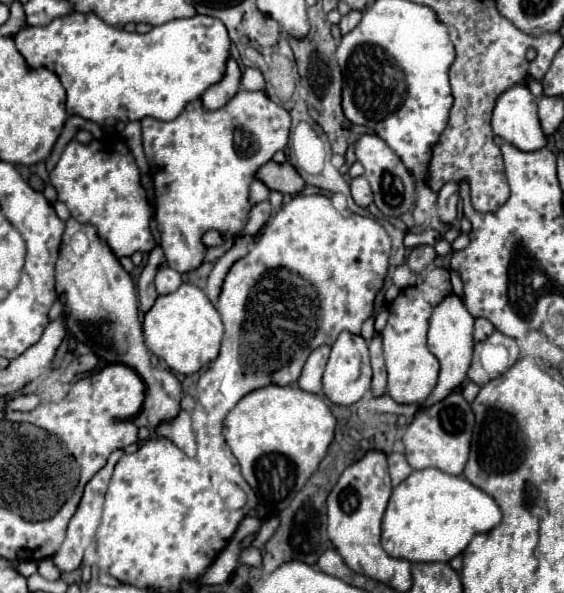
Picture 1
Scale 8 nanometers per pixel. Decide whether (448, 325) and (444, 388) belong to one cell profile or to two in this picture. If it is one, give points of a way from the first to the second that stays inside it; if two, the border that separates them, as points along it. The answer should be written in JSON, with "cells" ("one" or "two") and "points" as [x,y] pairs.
{"cells":"one","points":[[455,375]]}

